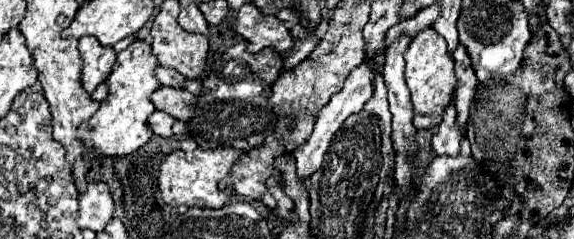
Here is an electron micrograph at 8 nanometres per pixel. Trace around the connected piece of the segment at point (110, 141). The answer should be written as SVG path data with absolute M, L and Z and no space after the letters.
M137 39L125 51L117 53L117 63L109 75L109 97L101 101L101 107L91 121L79 129L79 139L93 145L97 155L123 157L137 151L153 137L151 127L147 127L147 119L155 111L151 95L161 87L159 79L155 79L155 67L159 67L159 61L151 55L151 45L147 41Z

